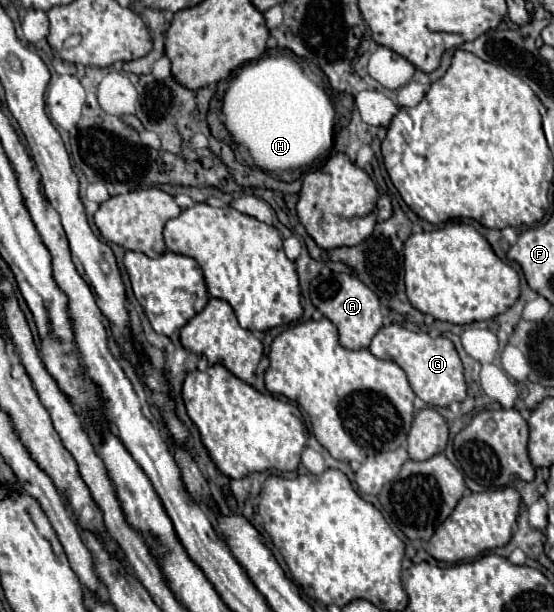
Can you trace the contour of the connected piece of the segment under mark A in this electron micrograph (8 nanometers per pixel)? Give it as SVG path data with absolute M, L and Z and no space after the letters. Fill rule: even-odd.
M338 273L330 277L318 275L310 281L310 299L316 309L322 311L326 319L330 319L340 333L340 345L346 349L366 349L372 337L382 327L382 311L380 301L362 281L348 273Z

